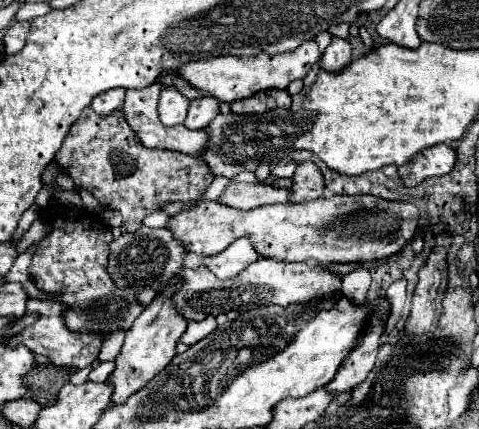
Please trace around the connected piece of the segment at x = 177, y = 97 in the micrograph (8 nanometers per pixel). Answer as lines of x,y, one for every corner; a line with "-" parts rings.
164,87
160,91
160,99
158,99
158,113
160,113
160,121
168,127
172,125
180,125
186,119
186,111
188,111
188,99
174,87

